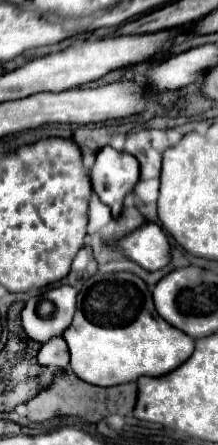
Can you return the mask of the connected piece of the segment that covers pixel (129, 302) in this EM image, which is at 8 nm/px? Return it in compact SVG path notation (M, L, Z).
M126 271L102 275L102 279L90 277L82 285L82 289L78 293L78 307L76 307L74 321L64 331L62 337L70 347L72 371L86 383L100 385L100 387L136 381L142 375L160 377L164 373L174 371L178 365L182 365L194 351L194 339L190 339L190 335L186 335L184 331L170 327L170 323L166 323L158 315L158 311L152 303L152 293L148 291L146 283L140 277L136 277L134 273L126 273Z

